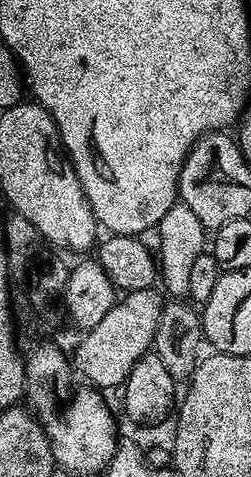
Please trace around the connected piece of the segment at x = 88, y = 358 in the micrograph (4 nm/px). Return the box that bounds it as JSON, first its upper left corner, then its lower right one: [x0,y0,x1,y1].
[74,289,162,392]

